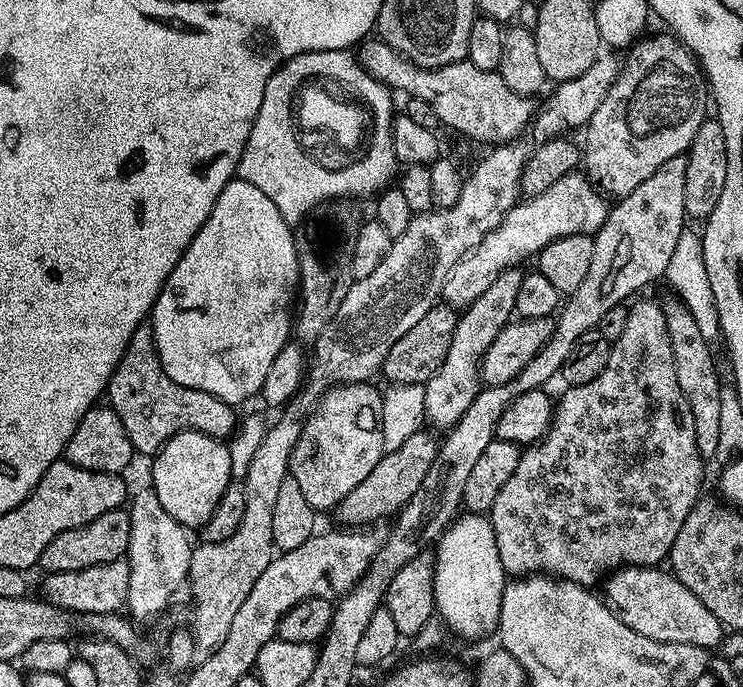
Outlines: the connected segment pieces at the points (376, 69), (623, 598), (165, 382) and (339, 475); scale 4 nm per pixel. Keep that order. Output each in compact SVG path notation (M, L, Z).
M368 38L359 45L358 59L360 65L369 72L376 80L381 80L383 84L388 85L389 89L397 93L405 92L405 97L422 99L428 102L434 113L437 114L439 123L445 128L453 128L456 132L461 132L464 136L469 136L472 140L489 140L489 145L507 144L520 138L524 132L524 127L531 125L534 120L534 108L532 112L533 101L526 96L519 96L502 82L499 71L487 72L480 70L477 66L465 58L458 61L457 64L447 64L441 68L423 68L402 55L395 52L388 43L379 38Z
M621 566L607 579L603 581L602 599L619 620L630 626L630 630L638 630L638 634L654 638L658 642L689 644L709 650L723 643L726 630L721 621L706 609L705 604L694 593L686 590L686 586L682 586L680 579L673 576L671 571L660 566Z
M148 322L134 330L108 383L106 400L118 414L122 426L126 426L133 449L148 457L159 452L160 447L179 432L201 432L216 440L227 441L238 428L237 409L233 405L214 398L214 394L178 386L178 382L162 370L152 326Z
M349 382L337 384L335 388L328 389L319 404L308 413L304 429L300 431L298 442L292 451L292 457L288 463L290 474L298 482L306 502L317 510L323 508L335 509L378 466L380 459L384 457L384 439L380 429L380 415L382 414L382 402L384 401L381 389L375 388L372 382Z

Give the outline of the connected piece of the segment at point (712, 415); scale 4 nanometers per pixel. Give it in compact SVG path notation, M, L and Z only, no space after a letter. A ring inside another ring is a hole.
M679 298L665 299L663 301L664 313L666 314L666 328L670 334L670 346L674 354L674 374L678 378L678 386L690 406L690 414L694 414L694 439L698 441L698 450L705 458L715 457L718 450L719 425L721 421L721 389L720 376L716 373L716 360L712 357L713 345L698 331L698 325L690 315L690 310Z

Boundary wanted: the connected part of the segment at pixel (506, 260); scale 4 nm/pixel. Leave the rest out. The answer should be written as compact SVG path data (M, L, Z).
M574 171L566 178L558 178L558 182L554 182L554 186L542 194L517 202L502 218L500 225L490 230L490 234L486 234L486 238L482 238L474 250L467 252L458 261L444 283L443 303L457 310L469 308L474 298L481 296L494 283L498 274L507 268L517 267L521 263L519 260L524 260L527 256L535 257L546 246L550 246L552 240L574 234L595 234L606 222L609 209L605 193L587 175Z

